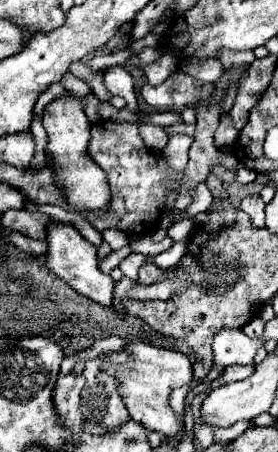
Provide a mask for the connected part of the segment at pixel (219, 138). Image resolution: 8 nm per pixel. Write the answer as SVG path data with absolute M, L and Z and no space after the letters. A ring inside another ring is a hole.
M223 113L219 119L219 125L217 125L217 131L215 131L215 145L217 147L219 145L233 145L237 141L239 131L235 131L231 125L233 123L231 123L229 113Z

